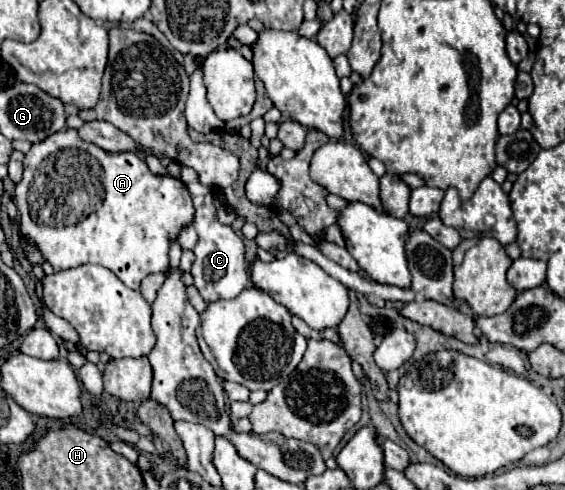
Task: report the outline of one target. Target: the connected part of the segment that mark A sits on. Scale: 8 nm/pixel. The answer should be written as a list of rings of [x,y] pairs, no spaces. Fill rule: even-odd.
[[[64,129],[32,145],[24,157],[24,177],[16,185],[16,207],[22,235],[34,239],[44,259],[56,271],[82,263],[96,263],[114,271],[130,289],[138,289],[146,275],[162,273],[170,267],[170,245],[194,217],[192,197],[180,179],[150,173],[138,153],[106,153],[100,147],[82,141],[76,129]]]

